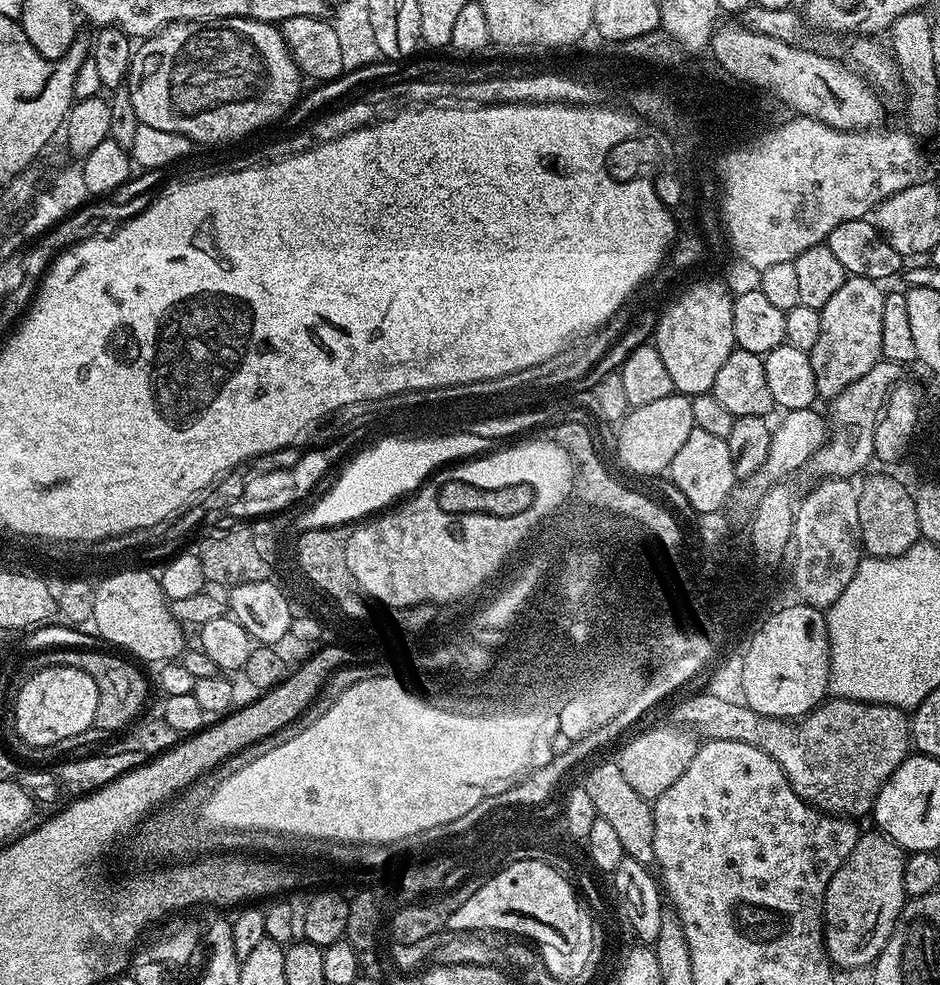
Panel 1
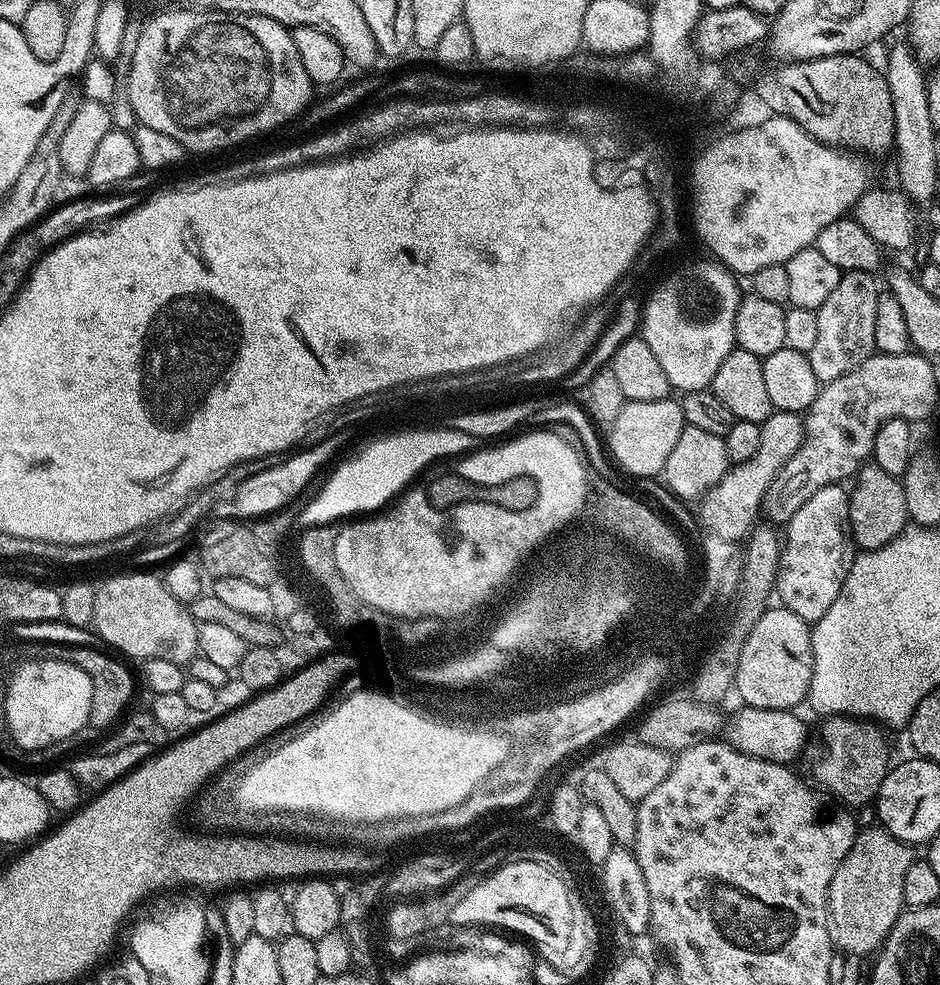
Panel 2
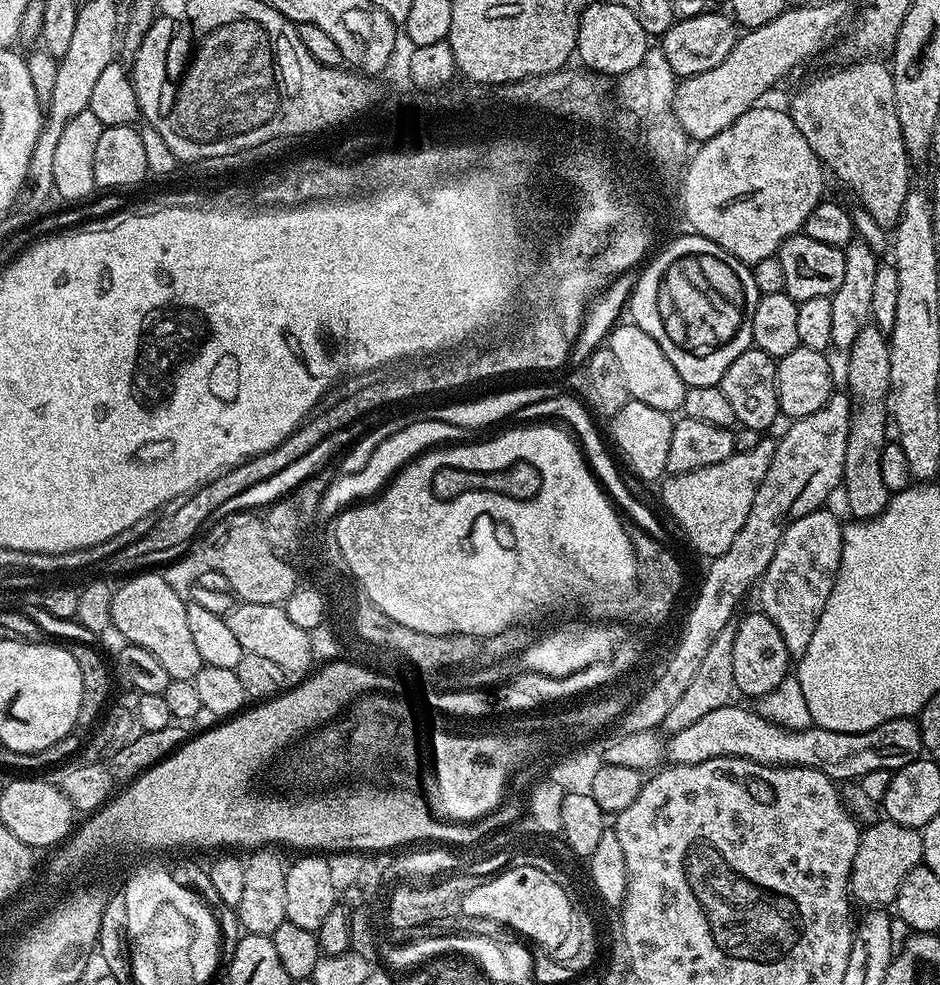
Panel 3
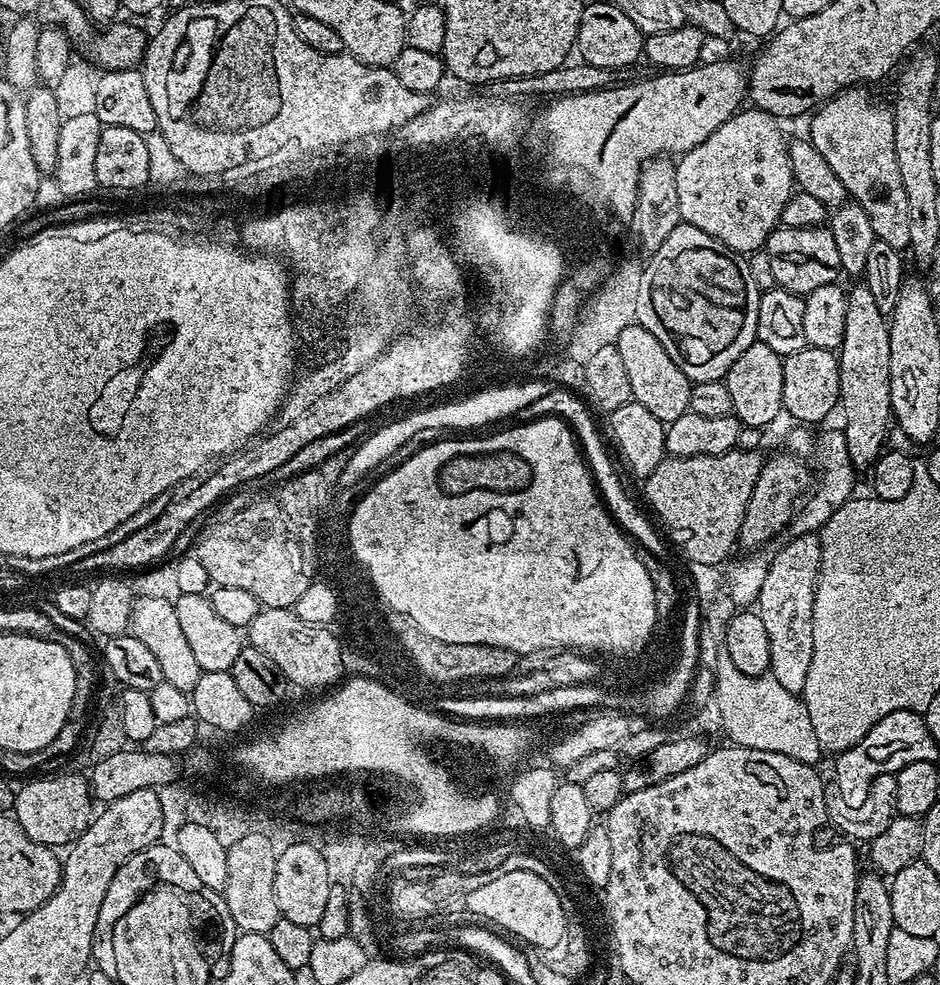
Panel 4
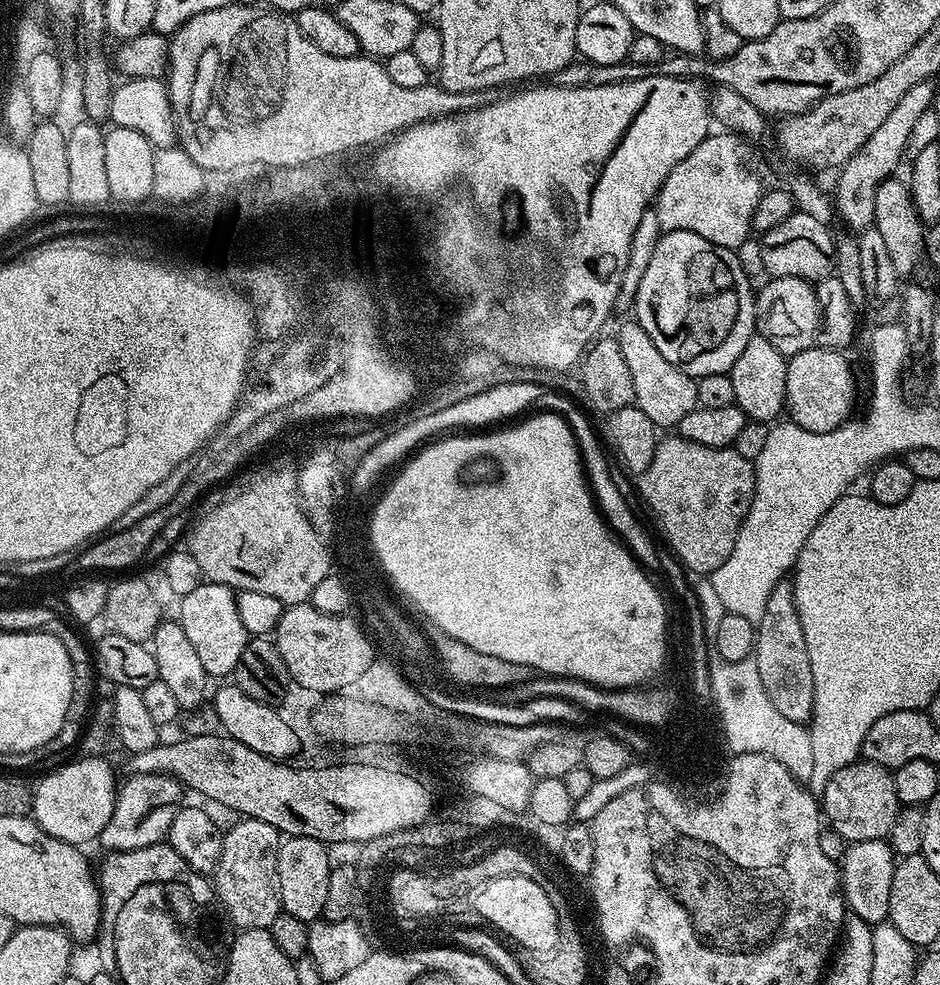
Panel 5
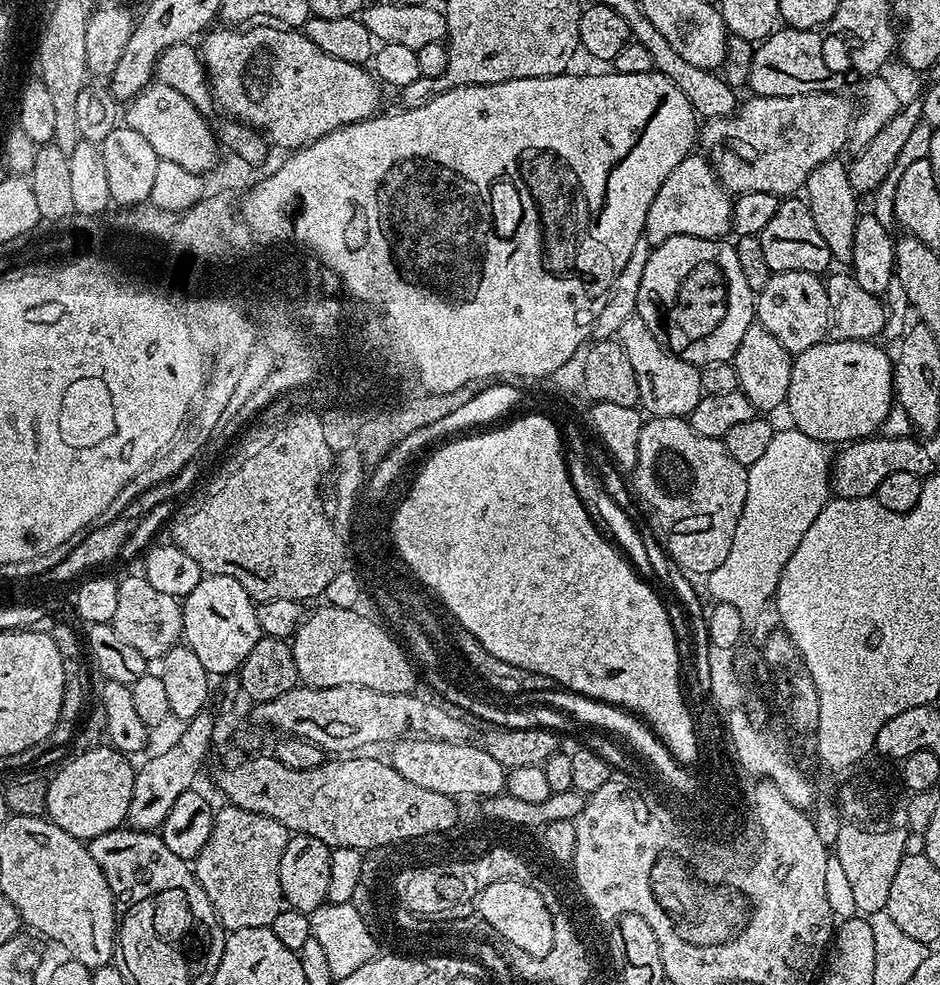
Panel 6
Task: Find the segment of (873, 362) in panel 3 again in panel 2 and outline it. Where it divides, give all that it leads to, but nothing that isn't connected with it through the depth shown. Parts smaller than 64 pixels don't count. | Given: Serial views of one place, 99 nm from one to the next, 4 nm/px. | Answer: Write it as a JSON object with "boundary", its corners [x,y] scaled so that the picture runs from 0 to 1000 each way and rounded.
{"boundary":[[[923,467],[916,472],[914,478],[907,484],[906,490],[909,490],[906,495],[904,493],[902,497],[902,512],[903,532],[905,532],[909,551],[917,558],[936,556],[953,545],[966,532],[967,522],[965,520],[963,496],[959,486],[949,481],[944,481],[943,477],[934,474],[931,468]]]}

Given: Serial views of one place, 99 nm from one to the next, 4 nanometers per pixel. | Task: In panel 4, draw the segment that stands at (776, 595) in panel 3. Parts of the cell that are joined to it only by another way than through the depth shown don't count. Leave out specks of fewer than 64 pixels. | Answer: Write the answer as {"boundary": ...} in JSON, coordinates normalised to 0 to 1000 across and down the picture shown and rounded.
{"boundary":[[[865,541],[846,543],[841,547],[819,568],[804,620],[819,649],[818,685],[838,703],[852,706],[866,664],[865,613],[872,584],[873,554],[871,545]]]}

